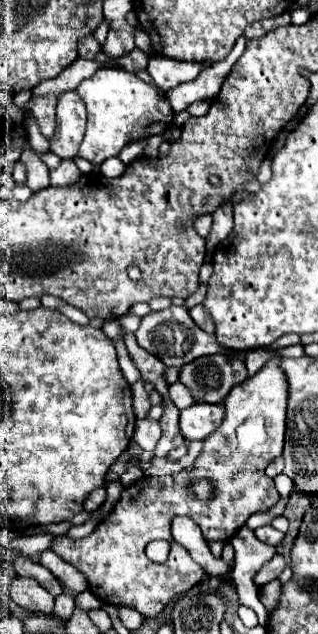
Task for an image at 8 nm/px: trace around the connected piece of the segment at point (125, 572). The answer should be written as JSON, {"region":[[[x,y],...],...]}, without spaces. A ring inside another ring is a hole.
{"region":[[[281,357],[269,359],[259,369],[259,373],[255,373],[253,377],[247,377],[245,383],[239,383],[237,387],[233,387],[233,391],[225,397],[225,419],[223,419],[221,427],[203,441],[203,451],[197,457],[193,471],[181,471],[181,473],[175,473],[169,477],[141,477],[139,481],[135,481],[133,485],[123,489],[123,495],[117,501],[117,505],[113,507],[113,511],[107,515],[107,519],[103,519],[97,525],[97,529],[89,537],[79,539],[79,541],[73,541],[67,537],[55,539],[53,551],[67,563],[75,565],[87,577],[93,593],[103,603],[129,605],[129,607],[137,609],[141,615],[151,617],[151,615],[159,615],[167,603],[175,601],[185,591],[189,591],[193,585],[197,585],[205,579],[203,569],[191,559],[189,551],[183,545],[175,543],[175,539],[171,537],[173,517],[185,515],[185,517],[193,519],[201,527],[203,537],[207,541],[213,541],[213,539],[229,541],[253,513],[267,511],[277,503],[279,493],[275,489],[273,479],[265,475],[265,467],[273,461],[273,457],[279,457],[283,453],[285,411],[287,411],[287,377],[285,377],[285,371],[281,369],[279,361],[281,361]],[[201,477],[205,477],[213,483],[213,495],[209,499],[197,499],[189,493],[191,483],[195,483]],[[155,539],[165,539],[171,543],[171,553],[165,563],[151,563],[151,559],[147,559],[147,555],[145,555],[145,545]]]}

